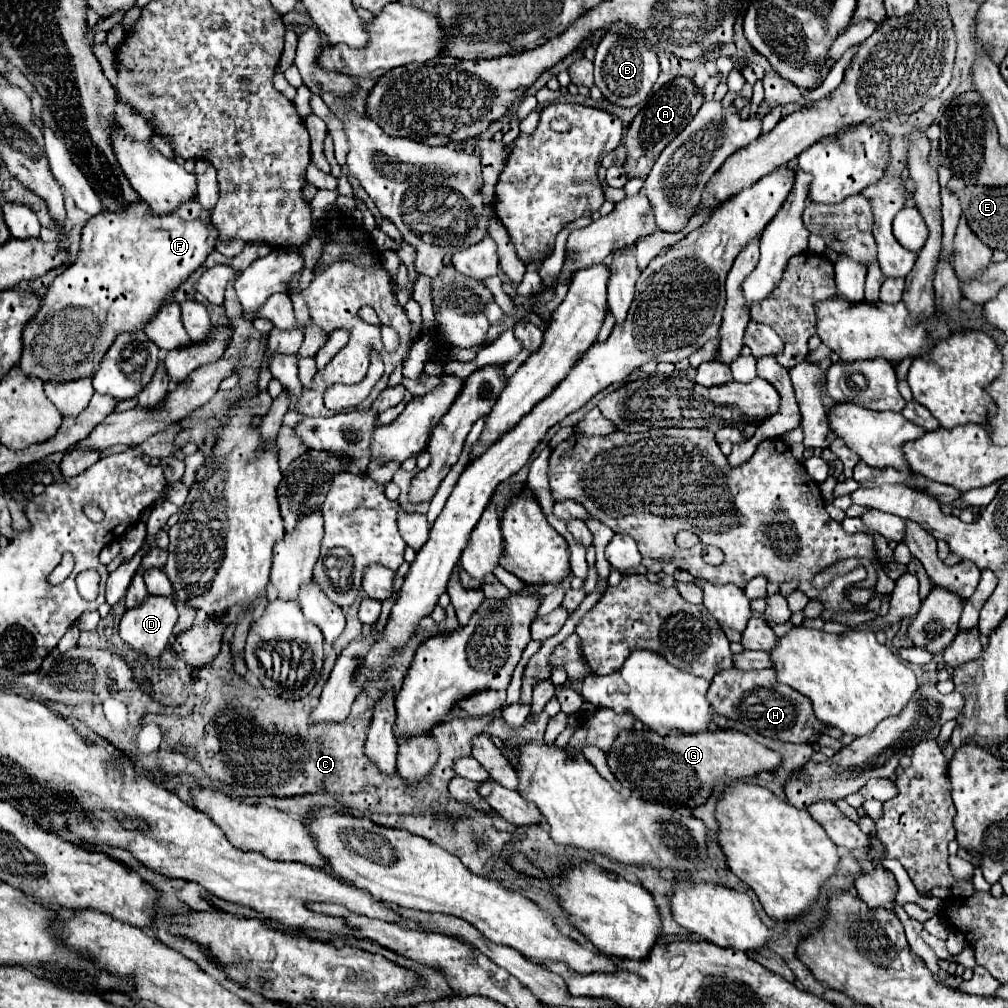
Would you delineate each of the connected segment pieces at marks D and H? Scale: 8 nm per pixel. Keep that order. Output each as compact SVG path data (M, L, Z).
M147 595L147 601L143 601L139 607L125 611L119 623L119 635L133 649L143 651L149 659L157 659L169 645L175 623L175 599Z
M733 667L731 671L721 671L711 681L707 699L717 715L741 721L745 727L785 743L815 745L827 727L817 721L817 717L813 715L811 701L805 695L787 685L781 685L775 679L775 669L741 671Z

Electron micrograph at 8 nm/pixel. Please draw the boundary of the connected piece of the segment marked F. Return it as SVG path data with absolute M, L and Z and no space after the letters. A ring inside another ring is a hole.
M199 201L183 203L171 215L151 215L147 203L131 203L127 211L101 211L91 217L81 235L81 249L75 259L47 289L43 307L23 333L23 355L19 367L31 377L43 381L71 381L91 377L99 367L101 357L111 347L115 337L123 331L143 329L171 293L199 269L207 255L215 249L219 233L211 223L211 211L201 207Z

